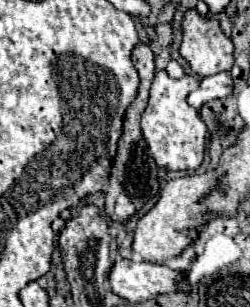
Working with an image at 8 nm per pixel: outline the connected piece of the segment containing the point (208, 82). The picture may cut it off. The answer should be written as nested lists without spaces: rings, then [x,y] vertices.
[[[218,72],[214,76],[200,80],[200,88],[188,96],[188,104],[200,110],[206,102],[226,98],[228,94],[232,94],[232,76],[230,72]]]

